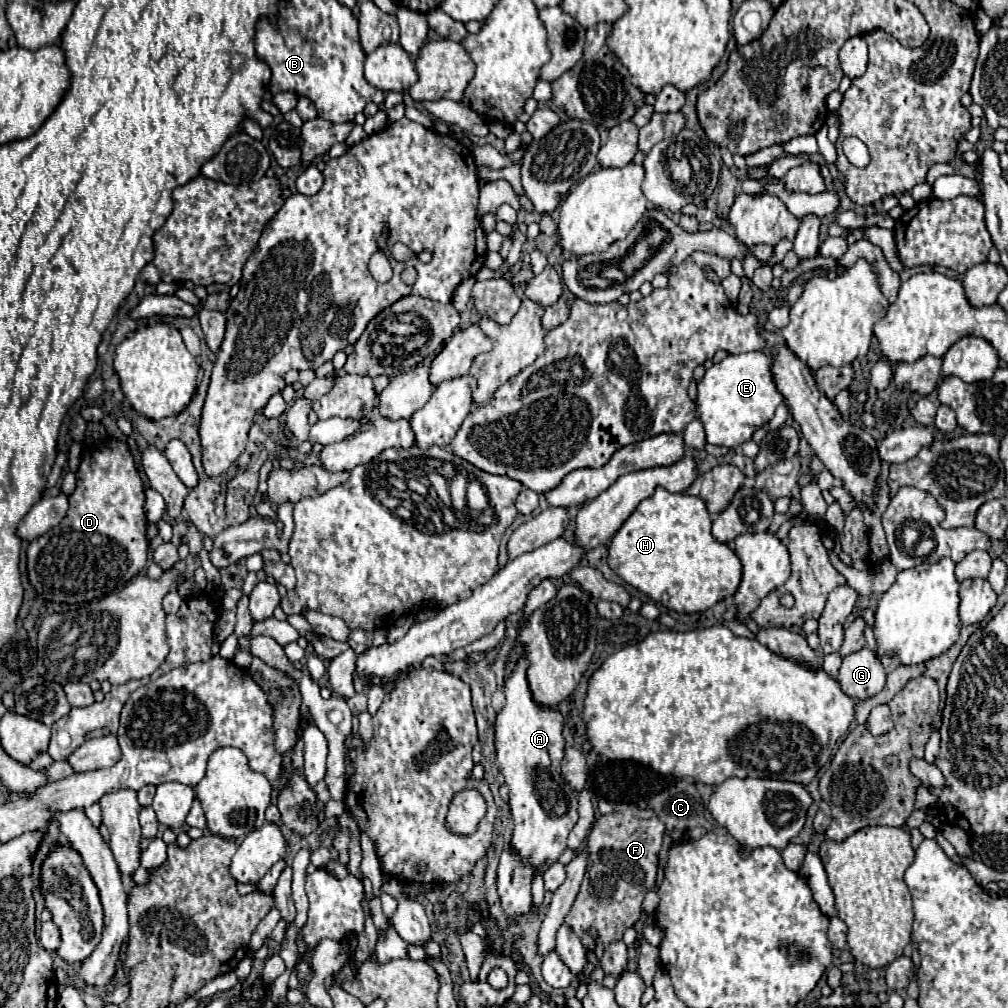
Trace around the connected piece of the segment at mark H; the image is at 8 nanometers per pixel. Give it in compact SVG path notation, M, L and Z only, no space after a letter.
M657 488L651 498L645 498L635 512L623 522L609 542L609 566L631 586L653 598L655 602L683 612L705 612L719 600L733 596L741 582L741 562L725 542L717 542L711 534L711 518L701 498L687 494L673 494Z

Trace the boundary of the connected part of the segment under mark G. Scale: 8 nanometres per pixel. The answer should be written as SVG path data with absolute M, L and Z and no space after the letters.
M865 646L843 658L839 668L839 684L845 694L857 700L865 700L885 686L885 668L879 658Z

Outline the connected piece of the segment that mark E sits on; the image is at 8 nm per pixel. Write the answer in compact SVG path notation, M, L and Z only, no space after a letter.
M745 352L727 356L705 372L697 384L697 410L709 444L737 448L749 442L755 430L773 418L777 406L783 402L783 394L775 386L771 368L773 358L765 352Z

